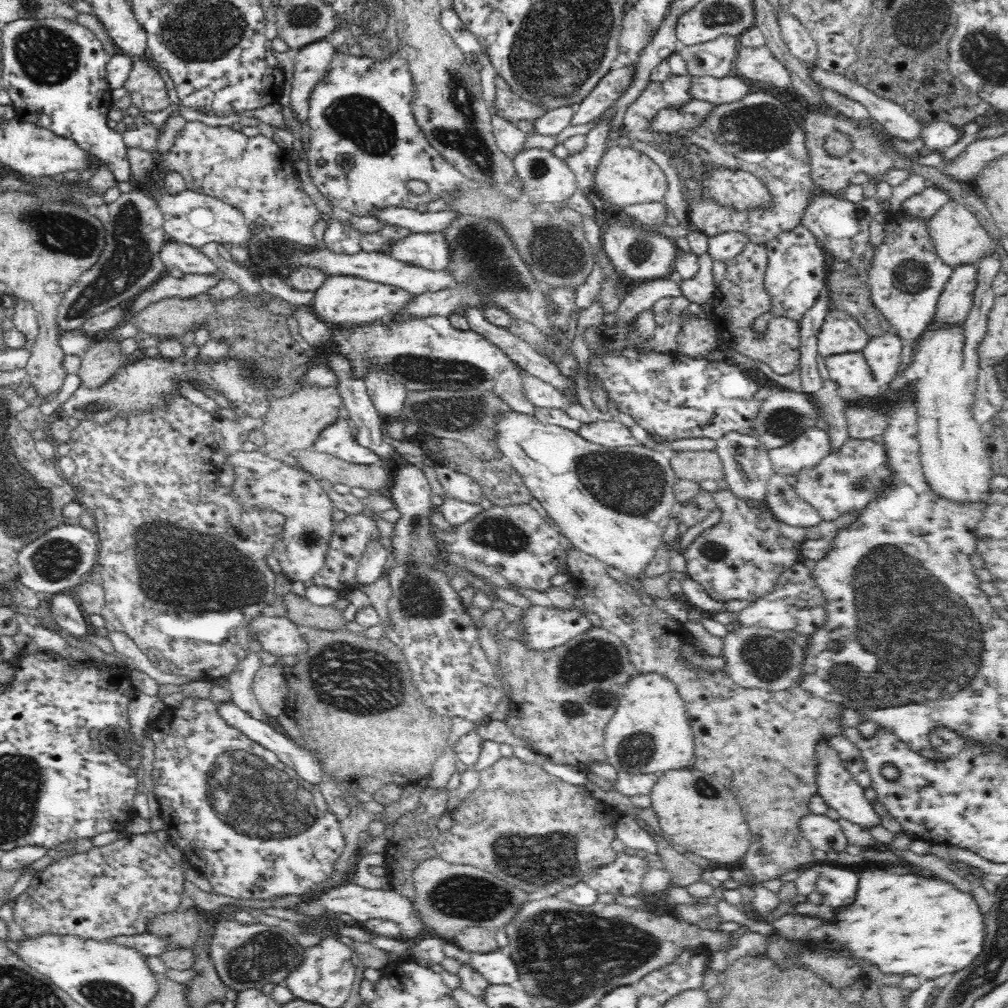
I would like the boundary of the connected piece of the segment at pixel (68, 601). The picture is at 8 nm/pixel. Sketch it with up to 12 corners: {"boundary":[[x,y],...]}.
{"boundary":[[56,596],[51,615],[74,638],[91,634],[72,596]]}

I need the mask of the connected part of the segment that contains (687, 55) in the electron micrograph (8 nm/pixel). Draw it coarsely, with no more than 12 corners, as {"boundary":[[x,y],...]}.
{"boundary":[[724,35],[675,54],[691,78],[734,73],[738,38]]}

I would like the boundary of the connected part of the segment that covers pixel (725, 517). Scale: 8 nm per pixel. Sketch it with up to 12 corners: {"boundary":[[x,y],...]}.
{"boundary":[[728,489],[684,550],[715,601],[752,604],[804,560],[771,510]]}

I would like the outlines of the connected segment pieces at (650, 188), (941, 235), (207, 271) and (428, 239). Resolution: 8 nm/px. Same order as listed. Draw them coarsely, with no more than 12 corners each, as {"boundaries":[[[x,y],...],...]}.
{"boundaries":[[[611,143],[594,189],[610,204],[662,202],[662,168]],[[953,199],[931,216],[937,258],[978,267],[996,242]],[[167,241],[160,258],[167,269],[220,274],[209,255],[186,243]],[[412,233],[384,252],[410,265],[448,269],[444,233]]]}

